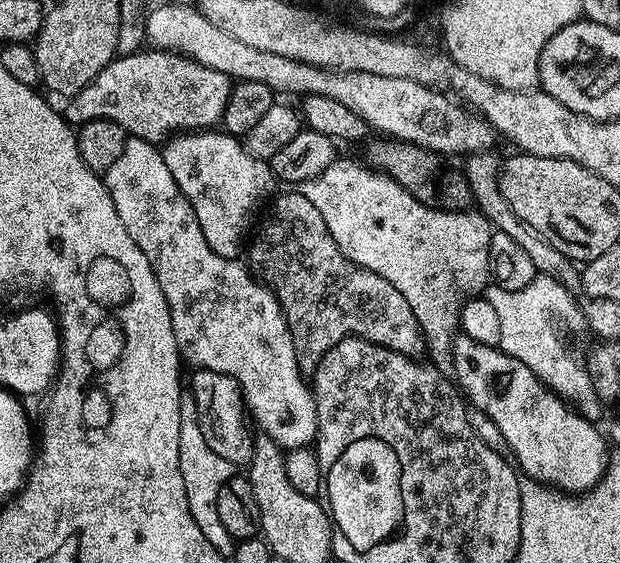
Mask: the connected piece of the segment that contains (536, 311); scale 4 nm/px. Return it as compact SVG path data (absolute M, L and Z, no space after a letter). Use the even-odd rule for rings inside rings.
M536 273L525 288L506 290L504 286L488 285L485 297L489 304L493 304L497 320L501 323L498 349L513 356L513 360L521 360L521 364L525 364L525 368L540 378L570 409L598 423L603 414L604 399L595 390L588 363L583 363L563 339L566 330L583 330L585 326L583 311L577 302L575 306L576 295L567 290L559 277Z

